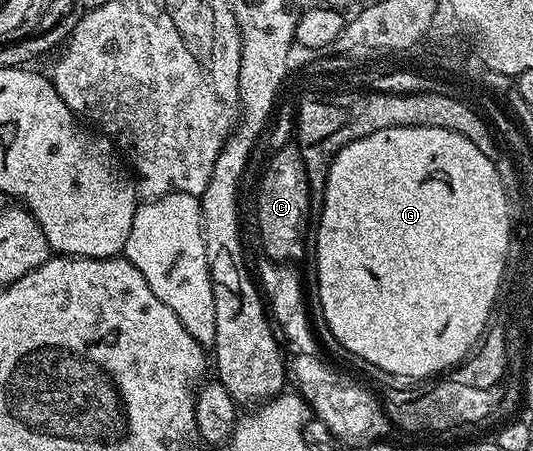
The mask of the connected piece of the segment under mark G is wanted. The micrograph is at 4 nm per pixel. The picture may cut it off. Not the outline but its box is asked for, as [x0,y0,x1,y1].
[314,128,506,374]

